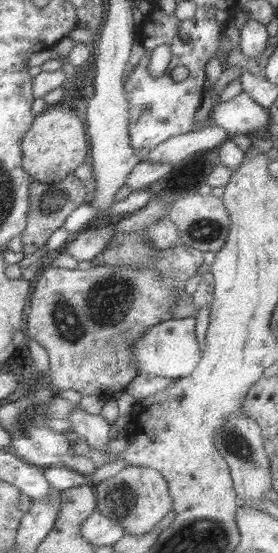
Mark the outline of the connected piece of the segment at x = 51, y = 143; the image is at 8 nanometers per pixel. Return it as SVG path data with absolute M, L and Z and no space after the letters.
M55 104L47 106L34 121L24 137L24 169L33 179L43 183L63 181L73 174L75 169L89 162L91 141L87 134L84 117L78 113L77 105Z

